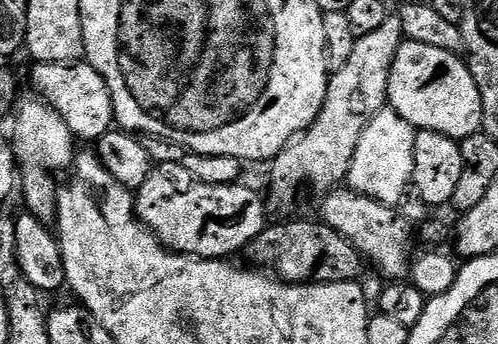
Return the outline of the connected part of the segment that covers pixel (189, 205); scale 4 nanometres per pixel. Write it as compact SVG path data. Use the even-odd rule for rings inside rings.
M165 160L163 163L157 164L152 170L150 179L146 179L146 183L142 183L142 187L135 190L134 200L136 203L136 218L149 229L153 235L163 243L165 249L171 249L174 253L185 253L191 257L207 257L209 259L228 259L239 251L247 250L248 244L254 240L255 237L266 228L266 201L263 196L260 197L251 189L250 186L244 185L245 183L237 183L235 185L207 185L198 179L194 179L194 175L190 175L190 171L186 171L186 167L179 160L171 161Z

